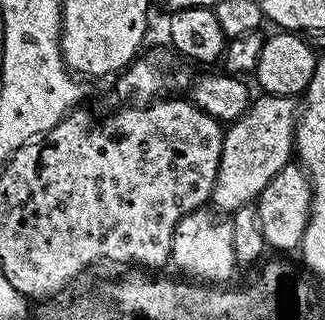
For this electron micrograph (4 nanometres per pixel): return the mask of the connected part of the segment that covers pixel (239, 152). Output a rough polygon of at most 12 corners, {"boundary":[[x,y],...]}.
{"boundary":[[252,98],[223,132],[210,202],[233,213],[293,159],[297,103]]}

